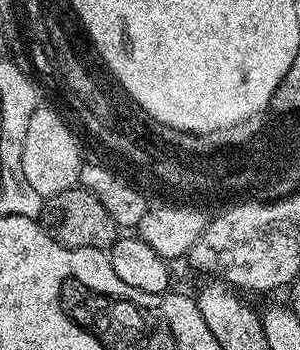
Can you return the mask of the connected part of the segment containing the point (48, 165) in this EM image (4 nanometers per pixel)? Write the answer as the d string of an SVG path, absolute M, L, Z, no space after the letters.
M46 107L37 109L32 119L28 119L22 152L24 179L32 187L32 191L36 191L36 195L44 199L68 191L79 184L79 173L83 164L84 158L78 150L78 141L70 134L69 127L62 122L61 115Z

